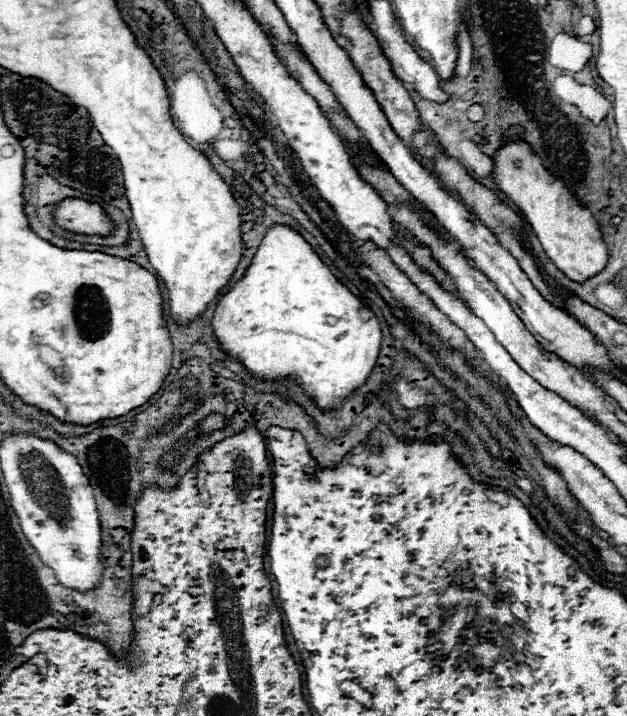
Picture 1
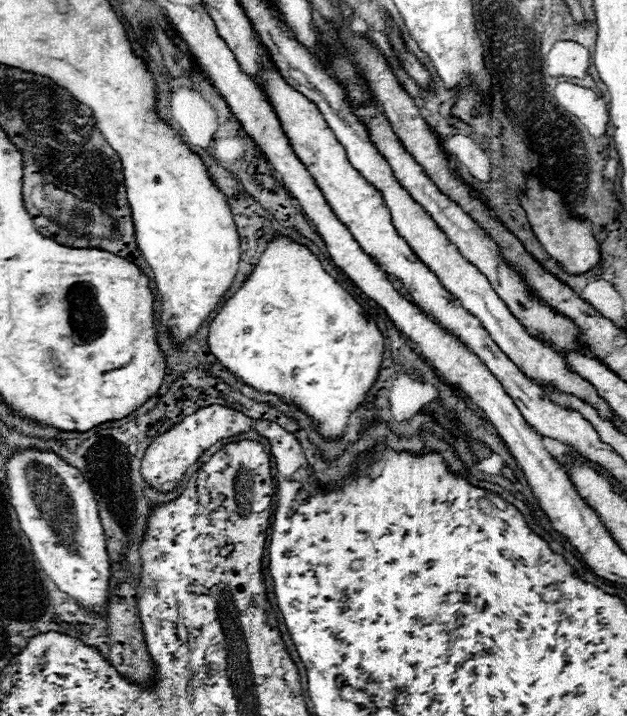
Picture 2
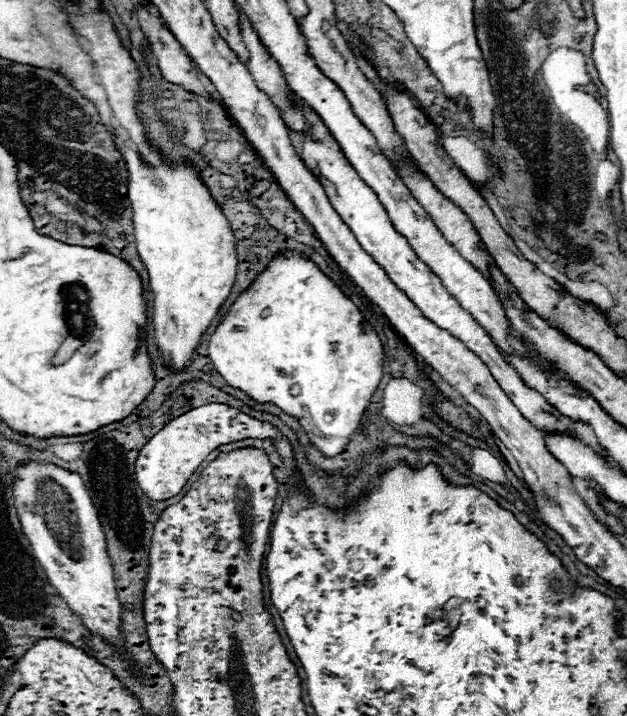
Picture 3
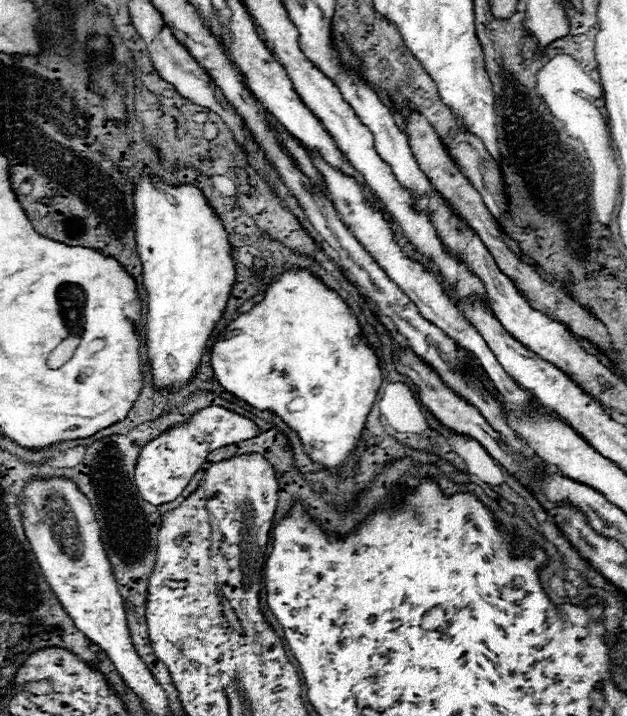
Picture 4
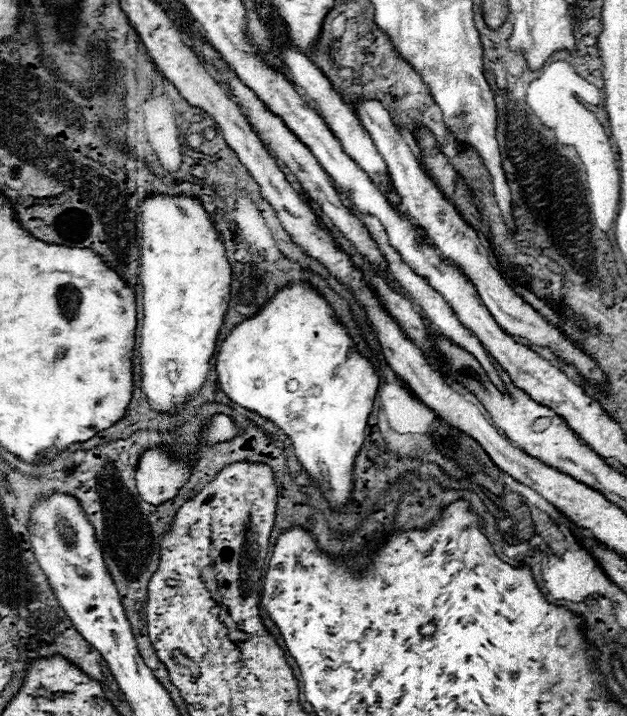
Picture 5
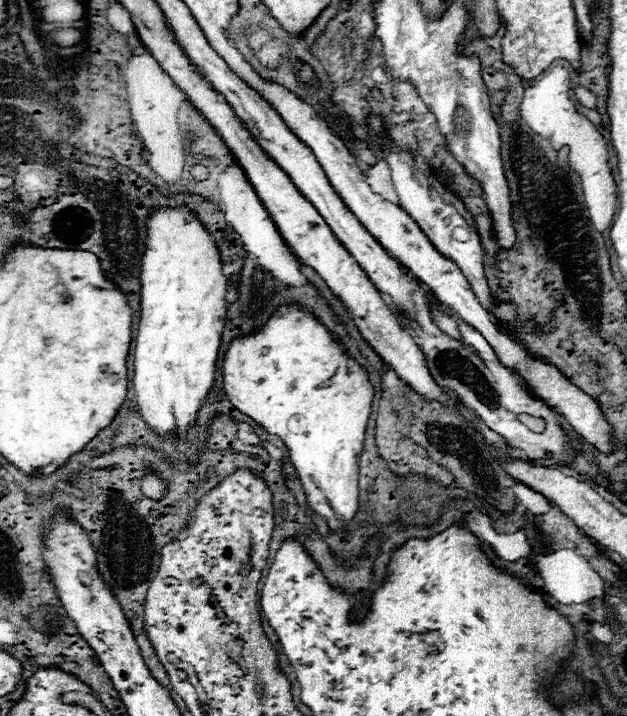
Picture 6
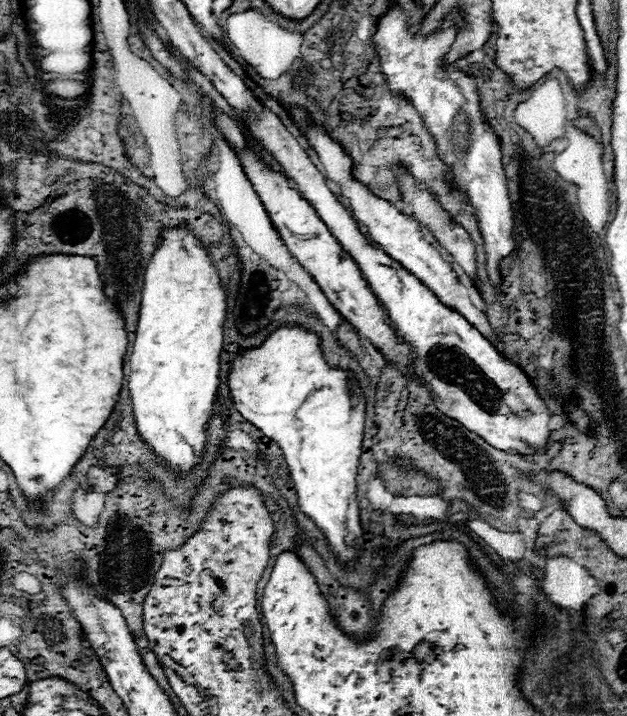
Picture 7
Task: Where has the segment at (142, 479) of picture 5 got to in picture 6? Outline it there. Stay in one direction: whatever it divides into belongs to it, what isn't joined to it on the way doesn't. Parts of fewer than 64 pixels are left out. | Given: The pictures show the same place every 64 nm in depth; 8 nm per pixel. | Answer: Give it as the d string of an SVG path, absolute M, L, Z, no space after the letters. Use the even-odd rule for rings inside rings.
M144 476L144 480L142 480L142 490L144 490L144 494L150 496L150 498L160 498L160 496L164 496L164 494L166 494L164 488L166 488L164 482L162 482L160 478L156 478L156 476Z

